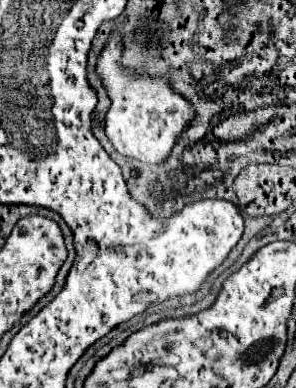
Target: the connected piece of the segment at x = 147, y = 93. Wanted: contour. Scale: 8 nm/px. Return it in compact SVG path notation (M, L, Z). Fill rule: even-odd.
M111 33L105 47L95 65L95 73L101 77L107 97L111 99L105 115L107 139L121 155L135 157L149 165L161 165L171 157L173 147L181 139L181 133L195 121L197 111L189 99L171 87L167 75L151 77L143 69L129 69L119 63L125 49L121 33Z

